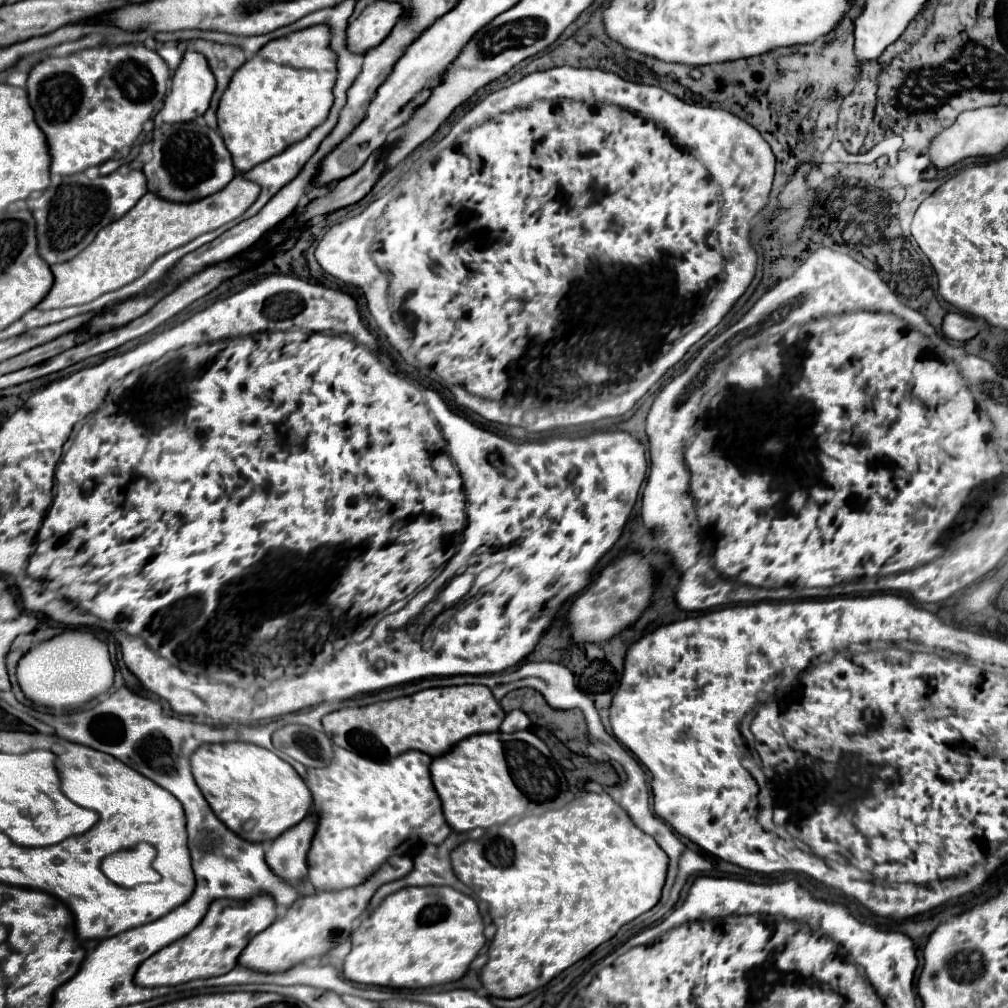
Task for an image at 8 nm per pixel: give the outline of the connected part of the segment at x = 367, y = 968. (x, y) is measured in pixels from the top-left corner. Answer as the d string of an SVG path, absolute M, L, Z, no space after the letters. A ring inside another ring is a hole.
M423 886L423 888L403 888L387 896L377 910L371 912L367 920L351 934L353 948L345 958L343 974L347 980L367 986L381 986L395 989L423 989L425 986L447 984L463 978L469 964L477 958L485 946L483 936L483 916L479 914L477 902L451 888L451 886Z

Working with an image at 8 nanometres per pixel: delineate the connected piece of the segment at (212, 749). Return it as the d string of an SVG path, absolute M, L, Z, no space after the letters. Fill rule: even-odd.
M247 742L205 744L191 756L191 770L205 800L219 820L237 836L249 842L271 842L285 830L309 816L313 806L311 790L291 764L267 748ZM255 820L253 830L245 832L245 822Z

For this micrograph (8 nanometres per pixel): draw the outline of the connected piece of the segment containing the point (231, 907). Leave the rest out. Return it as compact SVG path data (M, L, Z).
M253 896L251 900L215 900L203 922L187 936L149 956L135 972L139 986L175 986L197 978L221 976L237 966L239 954L249 940L263 932L275 920L275 902L269 896Z

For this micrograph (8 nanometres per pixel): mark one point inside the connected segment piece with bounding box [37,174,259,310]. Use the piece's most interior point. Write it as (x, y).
(120, 253)

